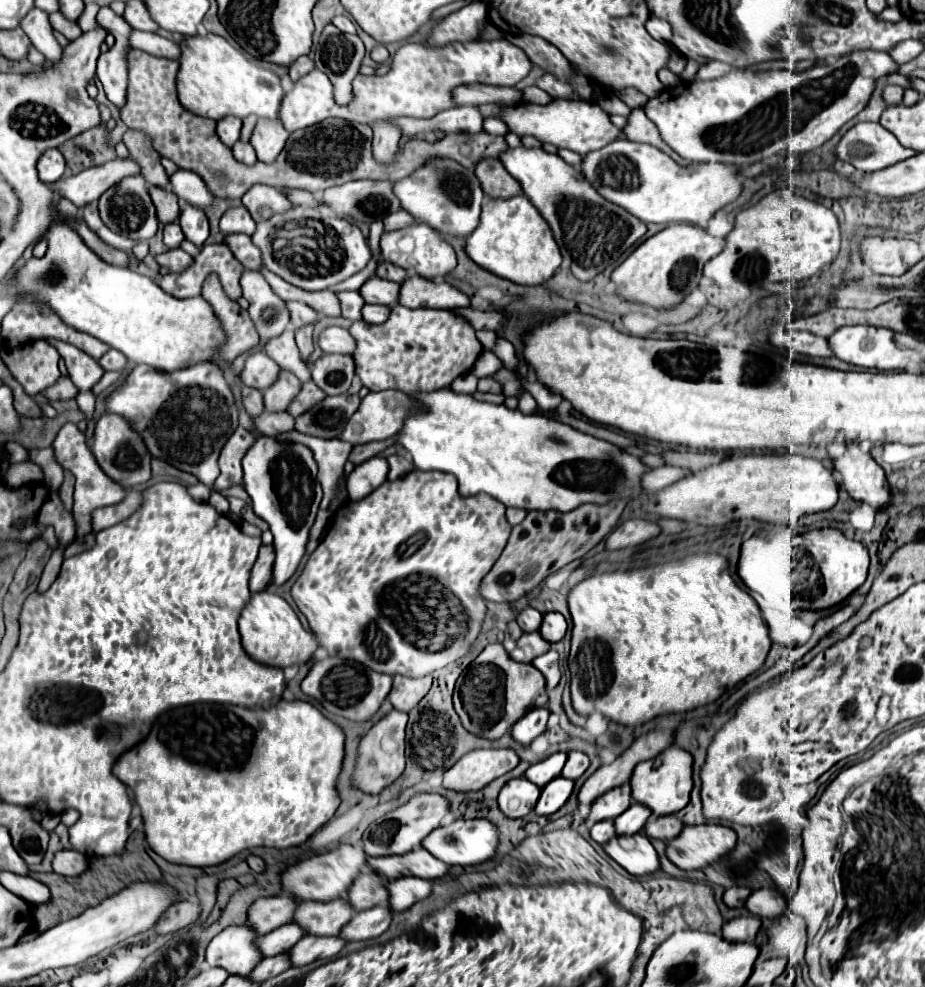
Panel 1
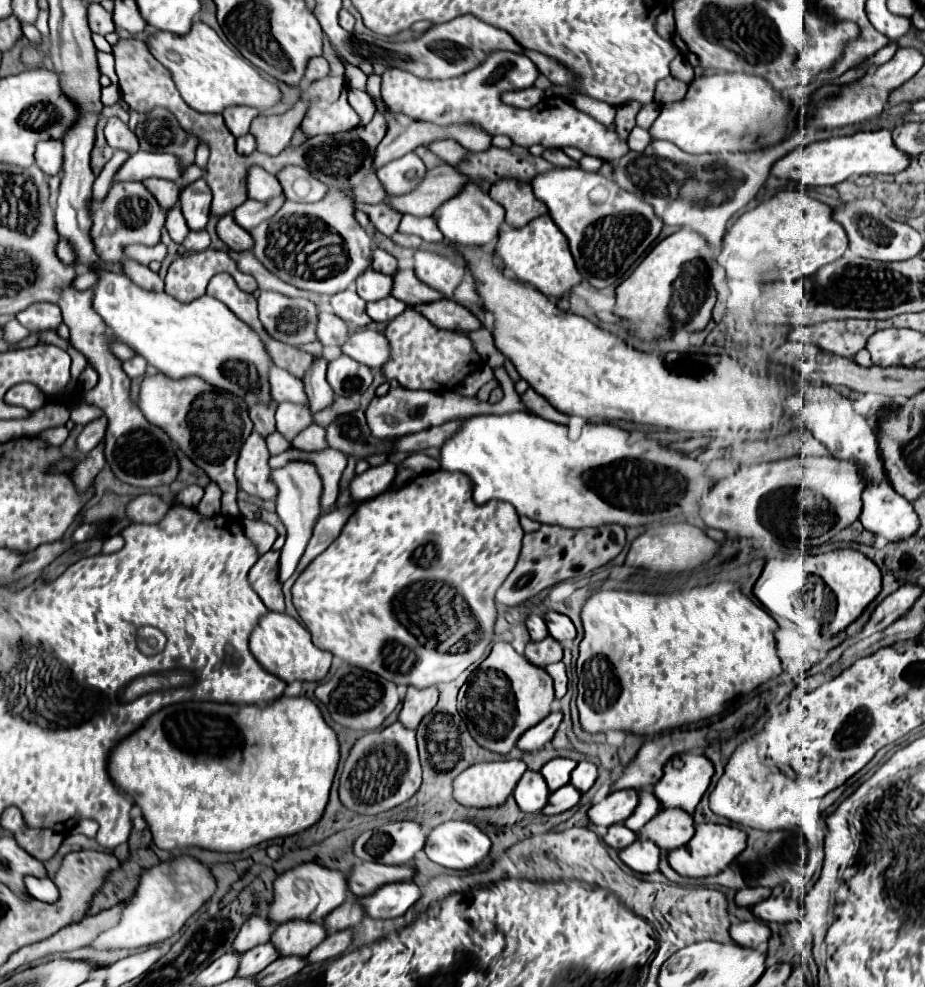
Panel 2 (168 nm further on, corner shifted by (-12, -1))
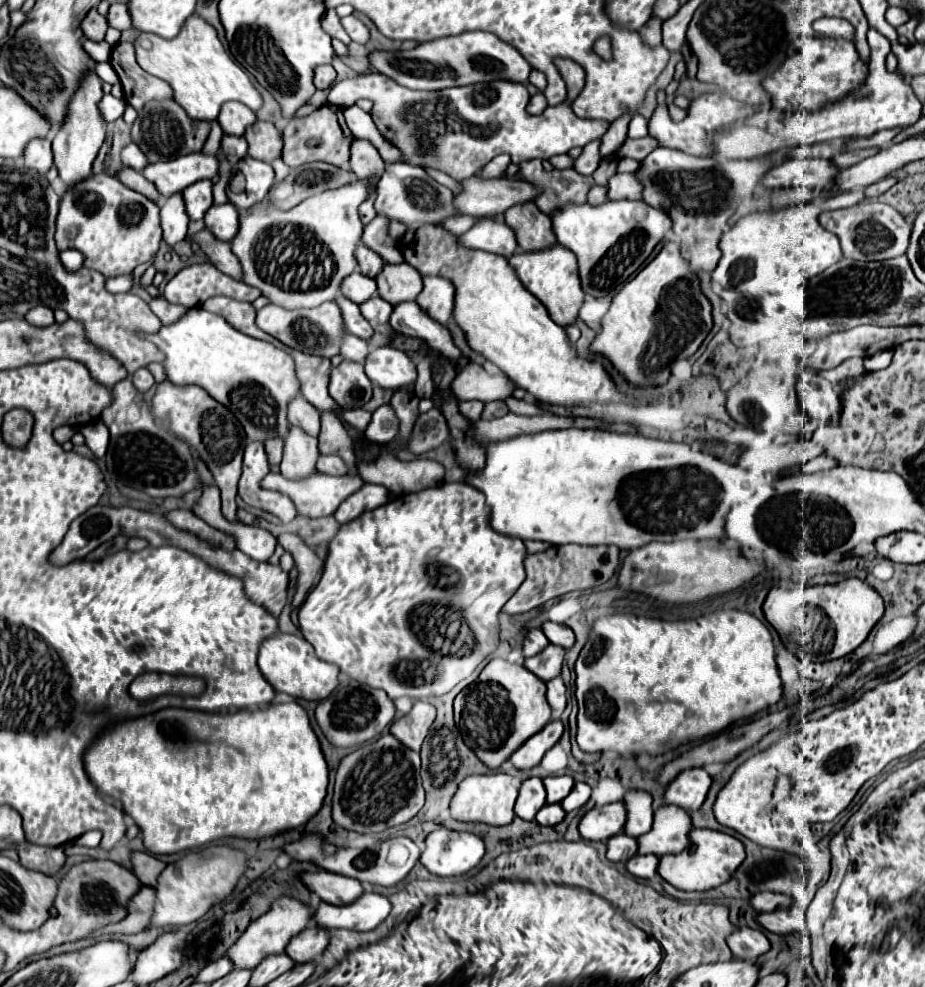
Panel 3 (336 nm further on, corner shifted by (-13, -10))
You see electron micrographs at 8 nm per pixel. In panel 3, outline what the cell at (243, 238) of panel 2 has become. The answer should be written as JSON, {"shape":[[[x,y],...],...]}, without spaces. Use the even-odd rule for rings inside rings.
{"shape":[[[229,202],[229,204],[213,204],[209,208],[209,212],[205,212],[205,226],[207,230],[211,230],[219,240],[223,242],[231,242],[233,236],[237,234],[237,208]]]}

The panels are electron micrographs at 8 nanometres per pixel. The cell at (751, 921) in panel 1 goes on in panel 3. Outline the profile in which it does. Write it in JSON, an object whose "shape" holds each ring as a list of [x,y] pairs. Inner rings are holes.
{"shape":[[[737,928],[727,936],[727,946],[731,948],[733,958],[741,958],[741,960],[755,960],[757,956],[765,954],[771,946],[769,940],[765,938],[765,934],[761,930],[753,930],[753,928]]]}

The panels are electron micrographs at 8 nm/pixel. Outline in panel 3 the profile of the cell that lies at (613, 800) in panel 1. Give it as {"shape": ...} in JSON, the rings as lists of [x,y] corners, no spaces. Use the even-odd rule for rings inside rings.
{"shape":[[[611,802],[601,808],[593,808],[581,818],[579,834],[583,836],[583,840],[605,842],[623,830],[625,818],[627,818],[627,812],[621,802]]]}

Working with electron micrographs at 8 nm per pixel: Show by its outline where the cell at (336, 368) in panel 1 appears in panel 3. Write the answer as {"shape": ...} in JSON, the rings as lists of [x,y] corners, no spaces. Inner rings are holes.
{"shape":[[[341,362],[333,368],[329,380],[331,398],[343,408],[361,408],[371,400],[371,380],[359,362]]]}

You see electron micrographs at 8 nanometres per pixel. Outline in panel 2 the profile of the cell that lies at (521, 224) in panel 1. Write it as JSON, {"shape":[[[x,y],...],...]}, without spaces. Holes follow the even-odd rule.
{"shape":[[[540,215],[532,219],[524,227],[502,229],[498,233],[498,243],[494,255],[502,263],[502,271],[508,277],[524,281],[548,297],[564,297],[576,283],[580,283],[580,275],[576,271],[572,253],[568,249],[568,239],[550,219],[550,215]]]}

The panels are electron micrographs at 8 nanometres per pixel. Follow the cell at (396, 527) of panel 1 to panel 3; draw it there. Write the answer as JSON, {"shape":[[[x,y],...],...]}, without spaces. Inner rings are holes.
{"shape":[[[443,482],[439,486],[433,486],[433,488],[427,488],[421,492],[399,496],[399,498],[387,502],[385,506],[363,512],[359,518],[355,518],[339,528],[337,536],[329,544],[329,554],[325,558],[321,582],[315,586],[315,590],[309,594],[309,598],[305,600],[305,604],[299,610],[301,634],[305,636],[307,642],[311,642],[311,646],[315,648],[315,652],[321,660],[337,664],[341,672],[345,672],[349,678],[353,678],[361,684],[385,690],[391,700],[395,700],[399,696],[427,700],[429,696],[447,694],[453,686],[457,686],[461,680],[465,680],[497,648],[497,644],[499,644],[499,612],[525,580],[525,568],[523,568],[525,556],[527,556],[527,550],[519,538],[503,536],[491,528],[489,508],[485,508],[485,496],[483,496],[483,492],[473,488],[471,484]],[[449,576],[455,576],[455,580],[459,580],[459,586],[439,588],[437,580],[447,580]]]}

